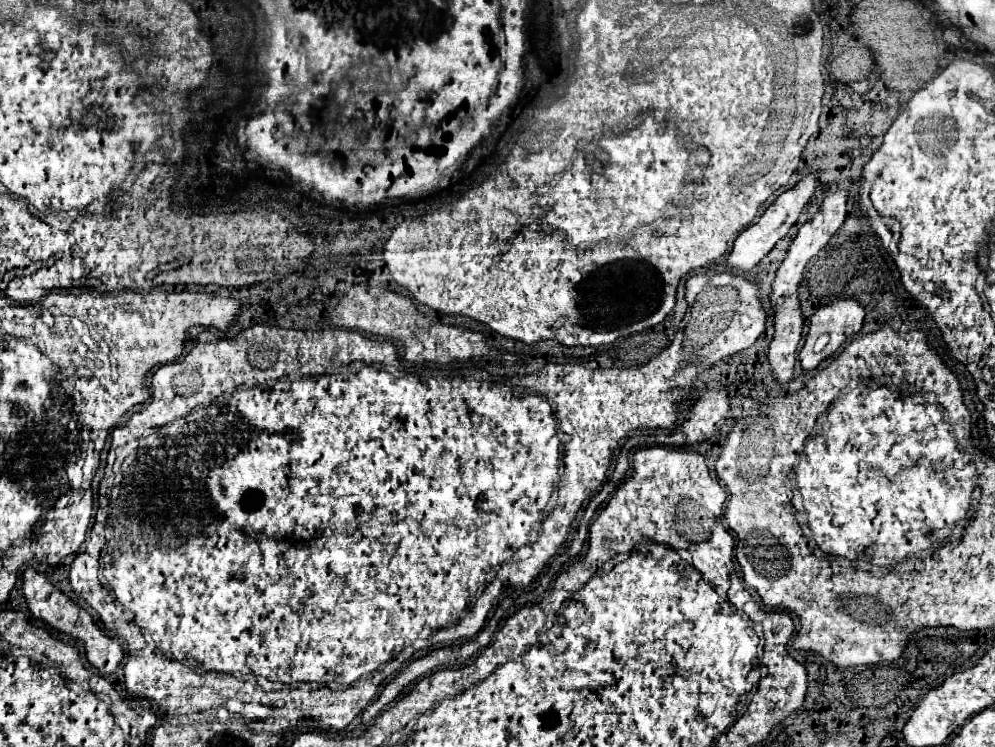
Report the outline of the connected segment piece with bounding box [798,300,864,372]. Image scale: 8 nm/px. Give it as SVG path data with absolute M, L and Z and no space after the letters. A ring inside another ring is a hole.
M838 300L838 302L832 302L824 308L816 310L816 314L810 318L808 336L806 336L806 342L798 356L802 370L804 372L814 370L822 360L832 356L842 344L846 344L850 338L854 338L862 328L862 320L864 320L864 310L856 300Z

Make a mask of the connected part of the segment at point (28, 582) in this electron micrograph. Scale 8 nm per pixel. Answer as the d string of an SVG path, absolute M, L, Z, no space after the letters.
M28 567L28 570L22 573L22 589L26 604L28 604L28 608L30 608L30 612L32 612L34 618L44 620L54 630L58 630L58 632L62 632L66 636L72 636L74 640L82 642L84 650L86 650L86 660L96 670L100 670L100 674L112 674L112 672L116 672L116 668L118 668L118 664L122 662L122 656L124 656L120 642L116 638L108 638L104 632L100 632L100 628L94 624L92 616L82 606L78 606L68 596L64 596L58 588L54 588L33 567Z

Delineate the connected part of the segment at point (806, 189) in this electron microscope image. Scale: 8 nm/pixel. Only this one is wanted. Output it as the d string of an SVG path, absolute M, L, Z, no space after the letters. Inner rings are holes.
M810 174L810 176L802 178L794 188L790 188L790 190L784 192L784 194L780 194L780 196L766 208L766 212L760 216L760 220L754 222L752 226L748 226L748 228L736 238L732 252L730 252L728 258L724 260L724 268L726 268L726 270L734 270L734 272L748 272L748 270L752 270L752 268L774 248L774 244L776 244L780 238L784 238L784 236L788 234L788 230L796 224L800 212L804 210L806 202L808 202L810 196L814 194L816 186L818 186L818 176Z

